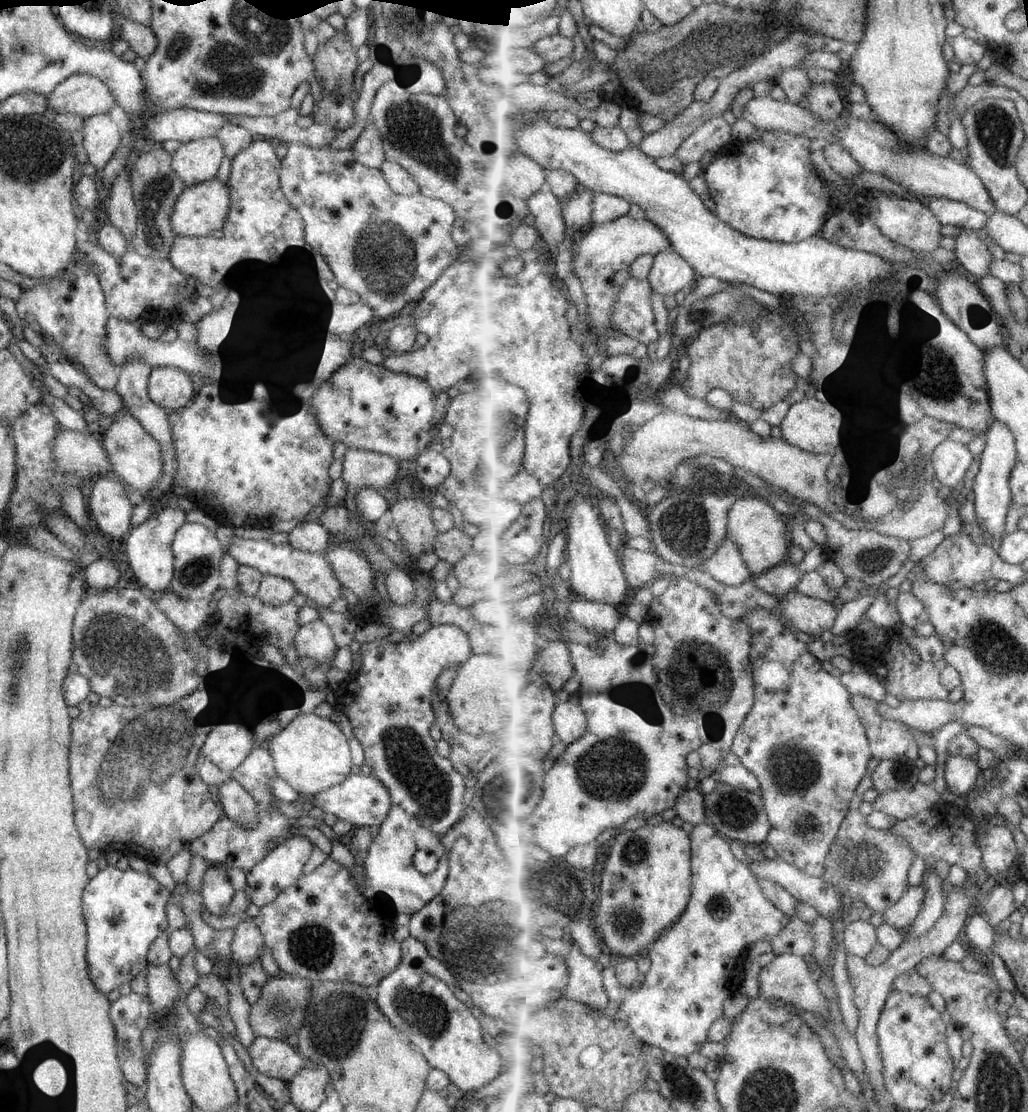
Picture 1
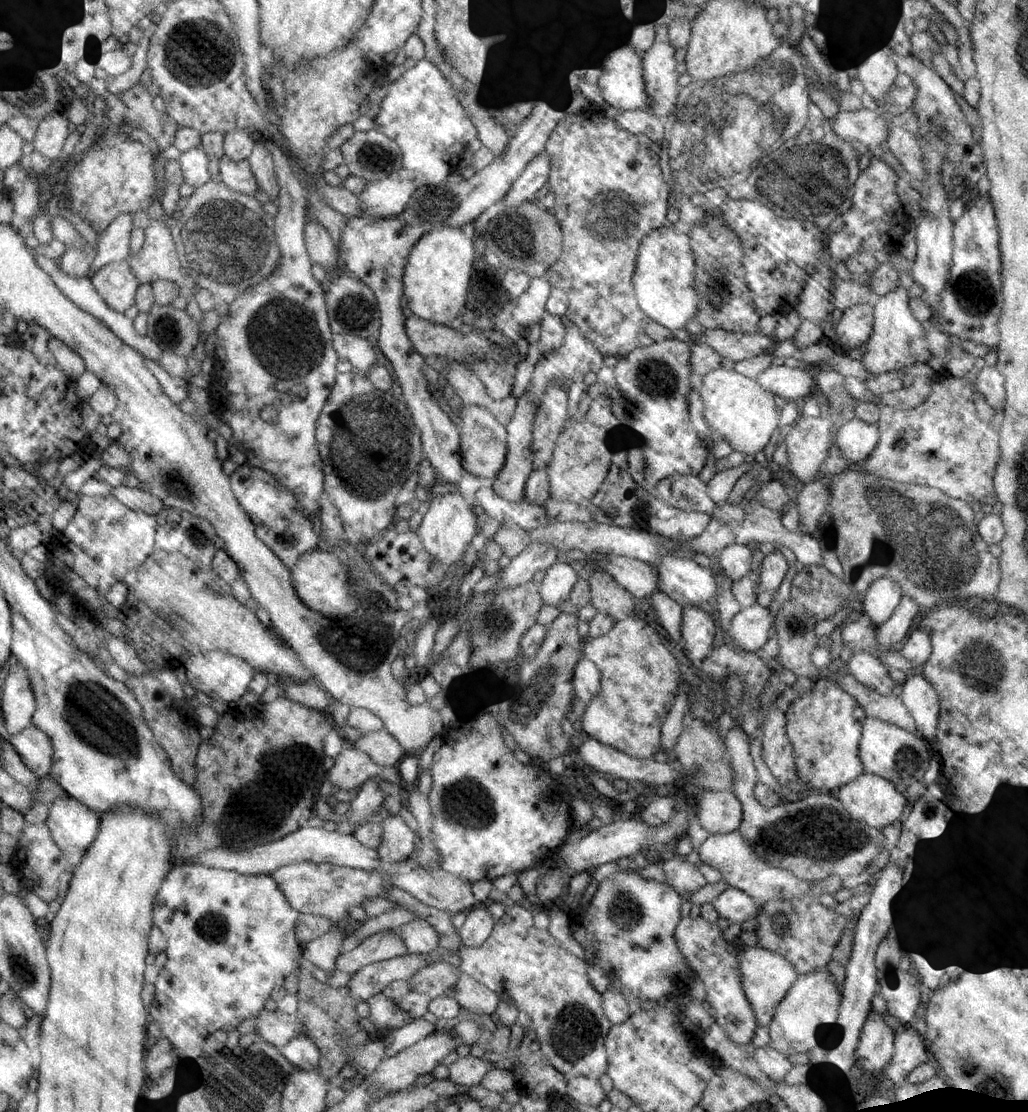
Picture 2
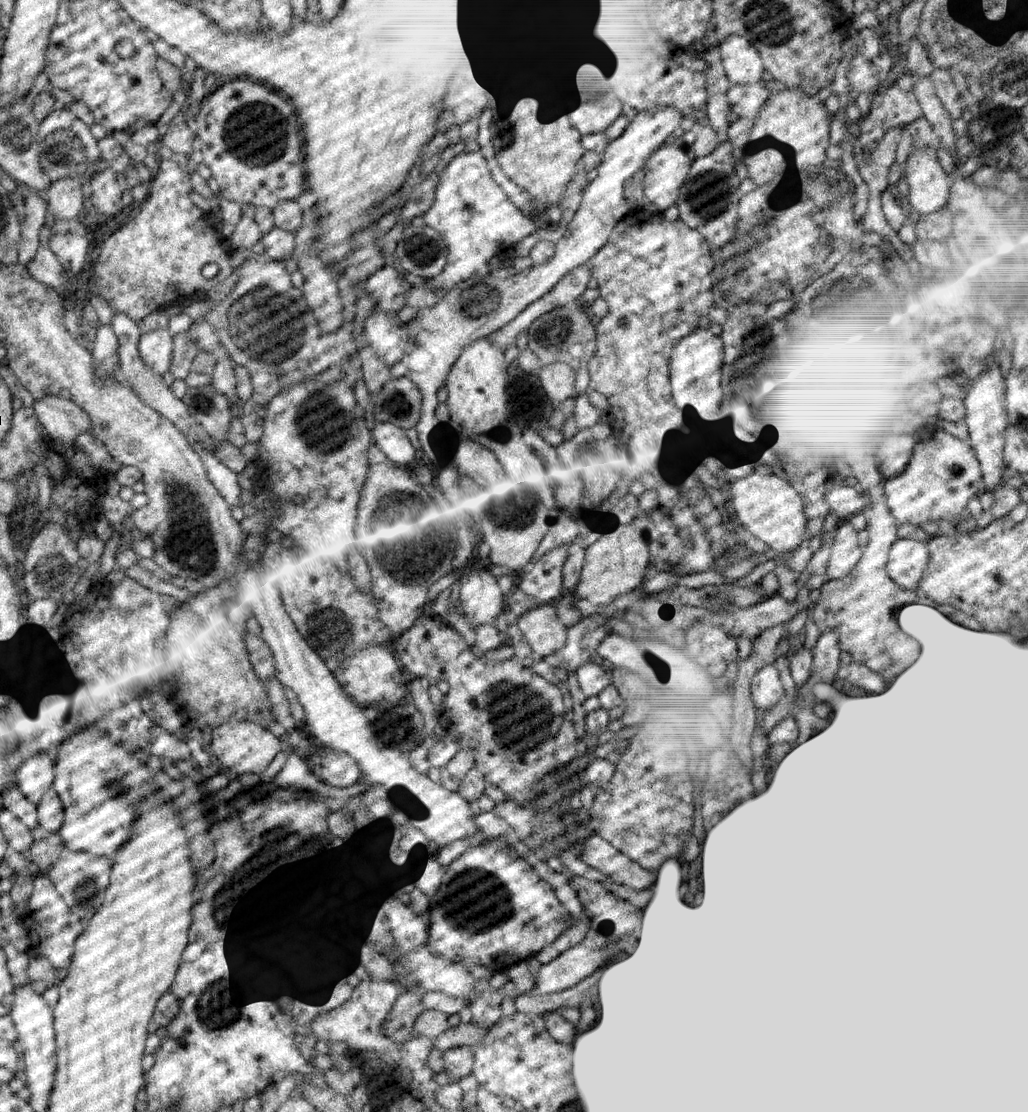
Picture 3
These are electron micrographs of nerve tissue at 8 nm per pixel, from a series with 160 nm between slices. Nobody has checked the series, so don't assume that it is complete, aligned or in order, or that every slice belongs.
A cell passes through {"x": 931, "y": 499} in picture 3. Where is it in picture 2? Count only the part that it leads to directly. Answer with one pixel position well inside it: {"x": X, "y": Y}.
{"x": 897, "y": 340}

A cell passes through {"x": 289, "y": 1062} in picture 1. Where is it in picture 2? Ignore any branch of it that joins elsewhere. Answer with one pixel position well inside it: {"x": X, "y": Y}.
{"x": 867, "y": 127}

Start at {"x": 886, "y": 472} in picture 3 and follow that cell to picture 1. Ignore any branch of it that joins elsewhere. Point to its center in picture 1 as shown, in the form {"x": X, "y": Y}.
{"x": 217, "y": 892}

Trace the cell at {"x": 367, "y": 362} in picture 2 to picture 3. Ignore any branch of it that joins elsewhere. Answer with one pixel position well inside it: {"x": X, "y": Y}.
{"x": 392, "y": 442}

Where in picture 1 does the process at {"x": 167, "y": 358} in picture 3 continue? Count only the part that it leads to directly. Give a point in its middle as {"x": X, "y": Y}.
{"x": 961, "y": 773}

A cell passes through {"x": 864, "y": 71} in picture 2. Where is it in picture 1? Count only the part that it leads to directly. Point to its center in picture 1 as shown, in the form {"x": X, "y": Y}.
{"x": 206, "y": 1076}

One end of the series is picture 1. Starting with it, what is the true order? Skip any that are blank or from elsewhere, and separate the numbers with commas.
1, 2, 3

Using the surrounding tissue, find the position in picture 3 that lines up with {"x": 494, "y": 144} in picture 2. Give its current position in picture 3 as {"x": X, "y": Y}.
{"x": 543, "y": 243}

